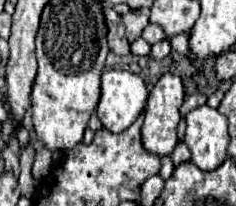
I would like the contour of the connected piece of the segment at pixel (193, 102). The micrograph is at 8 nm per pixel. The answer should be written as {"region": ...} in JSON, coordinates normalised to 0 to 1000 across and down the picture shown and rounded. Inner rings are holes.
{"region":[[[818,456],[788,466],[780,495],[763,524],[763,549],[771,568],[784,568],[805,534],[852,515],[877,495],[877,466],[860,456]]]}

